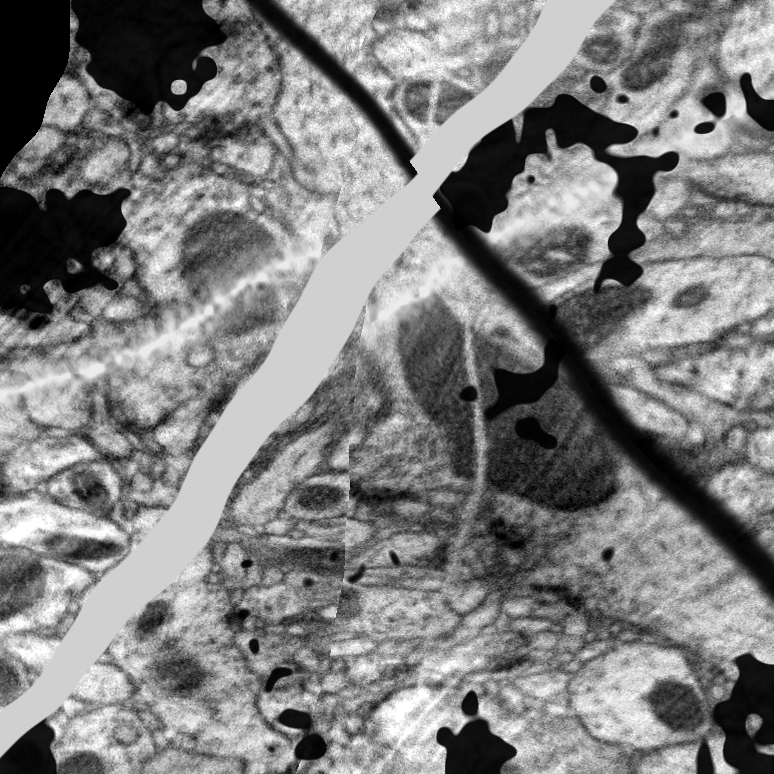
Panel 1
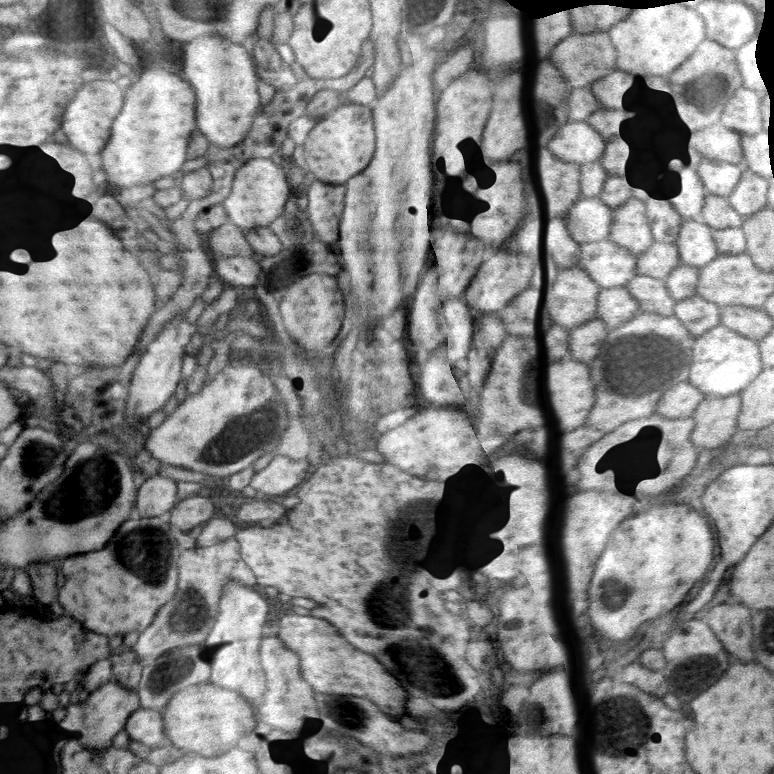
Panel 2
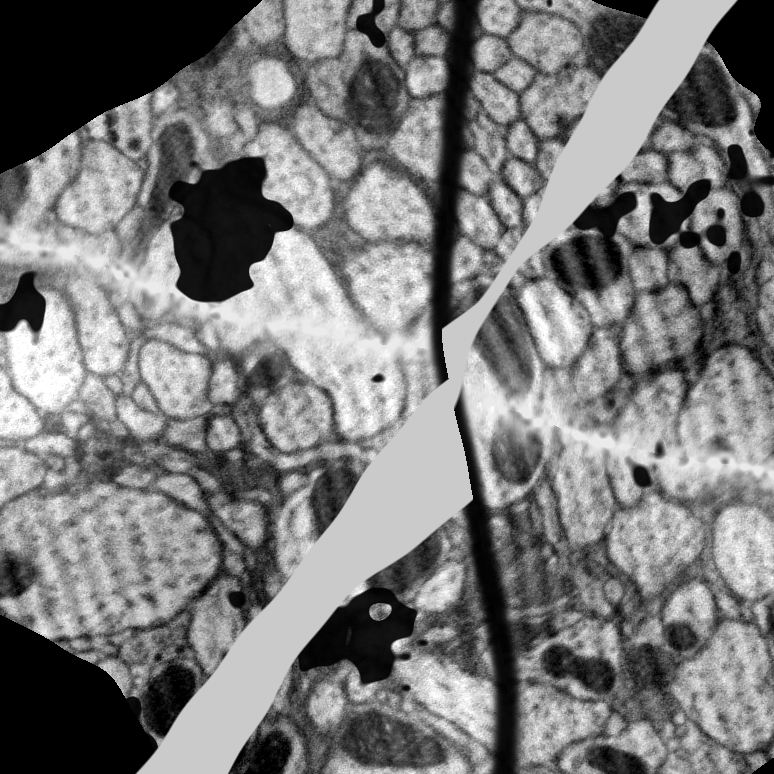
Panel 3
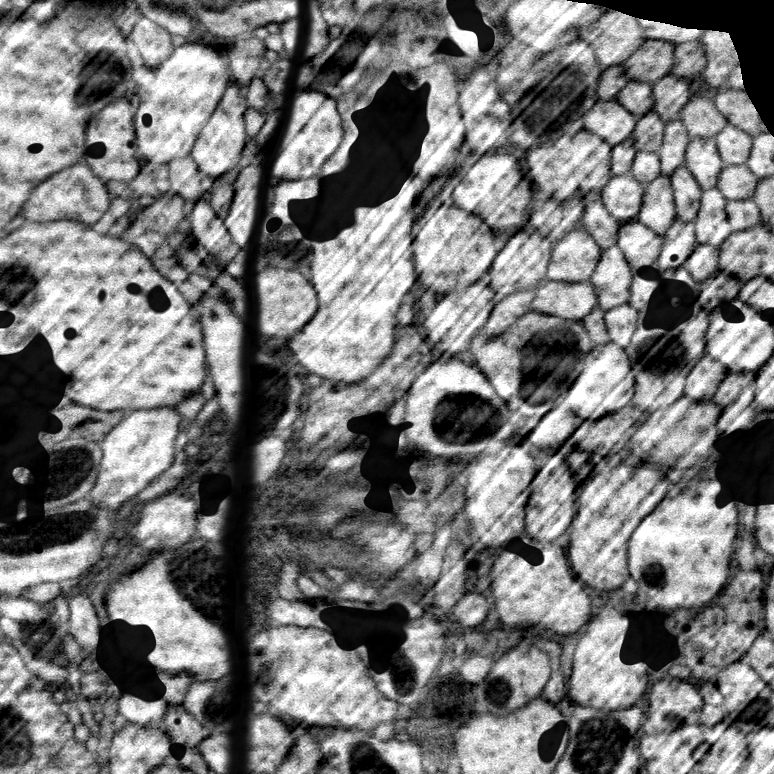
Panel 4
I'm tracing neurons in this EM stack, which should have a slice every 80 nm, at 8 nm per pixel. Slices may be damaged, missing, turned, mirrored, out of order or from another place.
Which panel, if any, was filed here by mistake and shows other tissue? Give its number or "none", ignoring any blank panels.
1

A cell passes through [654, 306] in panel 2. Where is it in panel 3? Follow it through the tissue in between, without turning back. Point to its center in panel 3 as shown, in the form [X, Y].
[523, 177]

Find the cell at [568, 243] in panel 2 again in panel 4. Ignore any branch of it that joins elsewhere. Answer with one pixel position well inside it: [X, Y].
[599, 222]

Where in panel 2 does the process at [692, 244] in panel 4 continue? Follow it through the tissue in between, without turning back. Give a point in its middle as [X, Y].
[663, 258]

